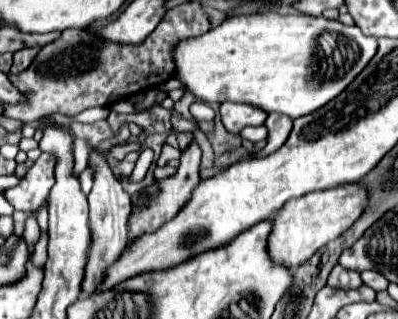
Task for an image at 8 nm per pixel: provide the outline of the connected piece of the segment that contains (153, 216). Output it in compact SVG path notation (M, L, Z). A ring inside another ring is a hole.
M192 142L190 148L182 152L176 174L170 178L164 178L164 180L156 180L156 184L158 184L156 194L146 194L146 192L132 194L132 198L130 198L132 212L130 212L130 220L128 220L128 244L138 240L144 234L156 232L164 222L172 220L180 212L180 208L190 200L194 188L200 184L198 168L200 168L200 148L196 146L196 142Z

